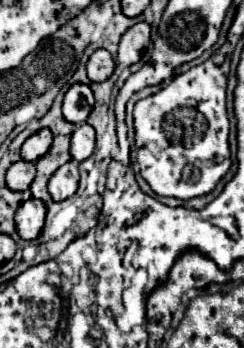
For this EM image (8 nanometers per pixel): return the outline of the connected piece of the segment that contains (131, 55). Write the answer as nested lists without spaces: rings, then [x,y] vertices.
[[[136,23],[122,35],[122,41],[118,47],[118,61],[126,67],[138,63],[142,57],[142,51],[148,47],[148,43],[150,43],[150,25]]]

